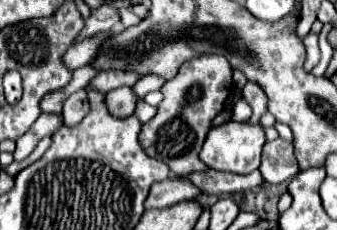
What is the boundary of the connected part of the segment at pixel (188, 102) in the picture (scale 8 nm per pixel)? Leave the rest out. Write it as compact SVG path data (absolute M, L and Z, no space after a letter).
M197 57L197 61L185 61L185 65L179 67L179 73L163 83L163 101L157 107L157 115L141 127L139 145L143 151L153 159L163 161L173 175L207 169L199 159L199 151L211 129L211 119L223 109L231 87L233 69L225 57Z

